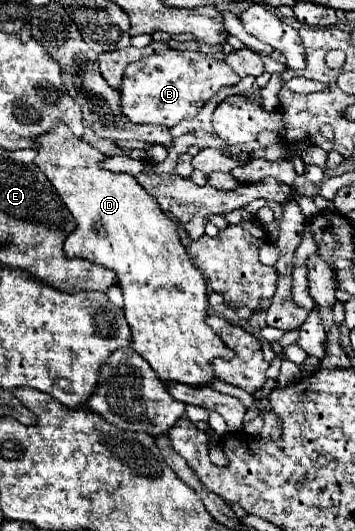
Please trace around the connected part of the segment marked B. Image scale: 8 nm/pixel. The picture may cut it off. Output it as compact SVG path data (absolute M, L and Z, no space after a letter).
M177 52L147 56L127 66L123 74L123 114L135 124L177 126L187 116L195 116L221 88L237 82L235 72L219 60L211 60L201 52Z

